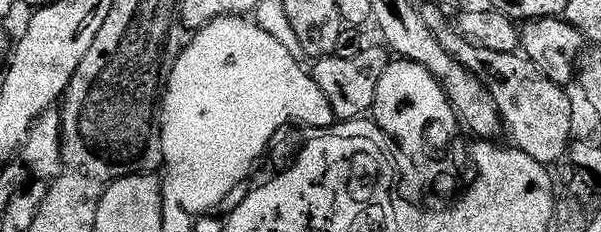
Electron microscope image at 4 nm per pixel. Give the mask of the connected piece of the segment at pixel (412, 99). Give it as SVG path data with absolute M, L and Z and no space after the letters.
M395 59L395 62L385 65L380 72L373 117L378 128L385 134L395 130L401 137L401 142L397 145L400 152L418 152L423 135L421 129L424 129L426 123L436 120L437 114L433 109L435 88L437 89L437 82L431 72L411 61Z

